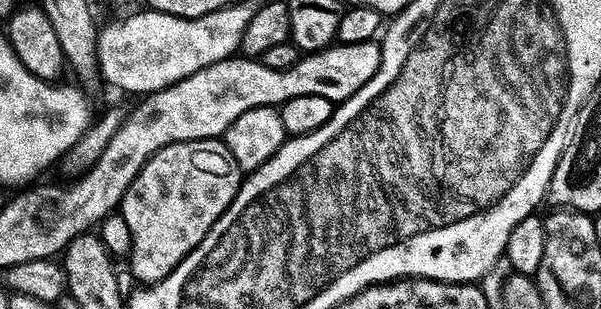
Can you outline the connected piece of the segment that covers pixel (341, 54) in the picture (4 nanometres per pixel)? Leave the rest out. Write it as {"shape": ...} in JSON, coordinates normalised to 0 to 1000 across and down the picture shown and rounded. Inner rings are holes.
{"shape":[[[612,133],[607,142],[562,142],[529,172],[512,175],[504,191],[488,223],[471,223],[469,249],[461,256],[461,330],[468,340],[488,317],[502,317],[504,307],[536,311],[557,340],[594,314],[604,294],[601,288],[621,269],[634,217],[636,159],[634,139],[627,133]],[[527,191],[534,191],[537,204],[524,210]]]}

